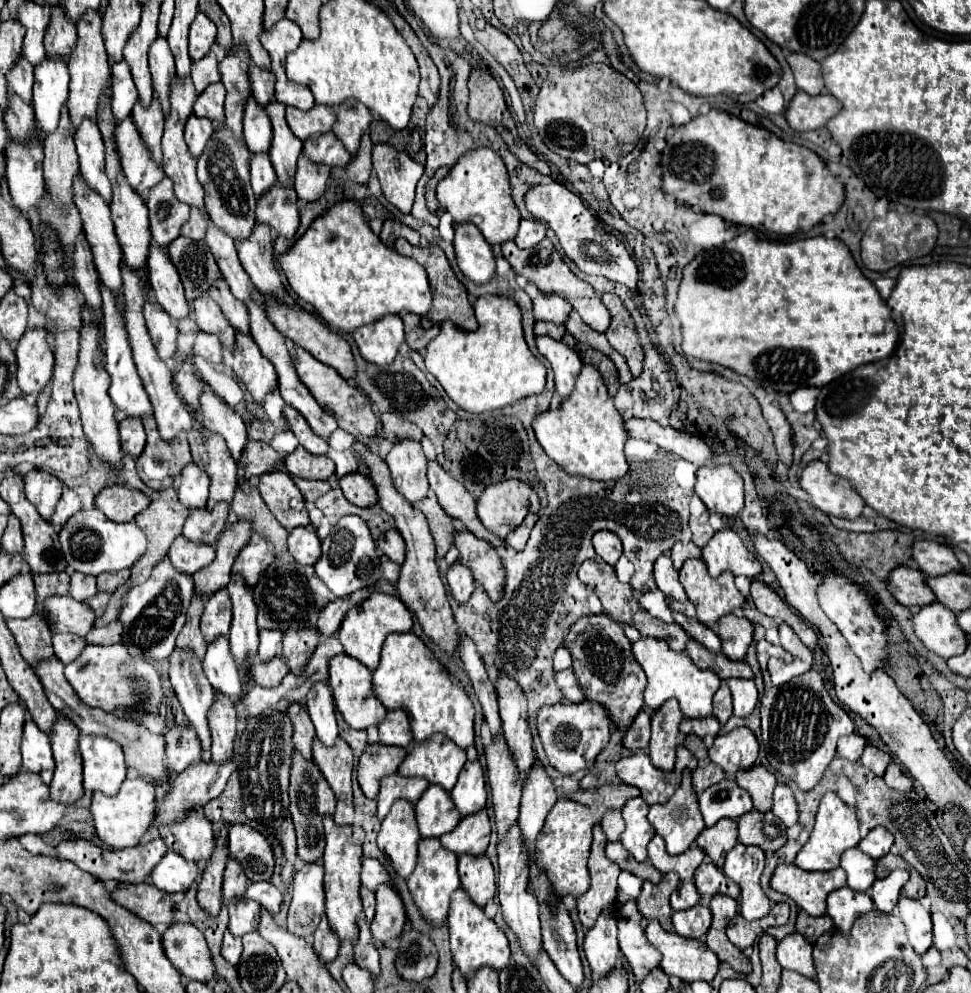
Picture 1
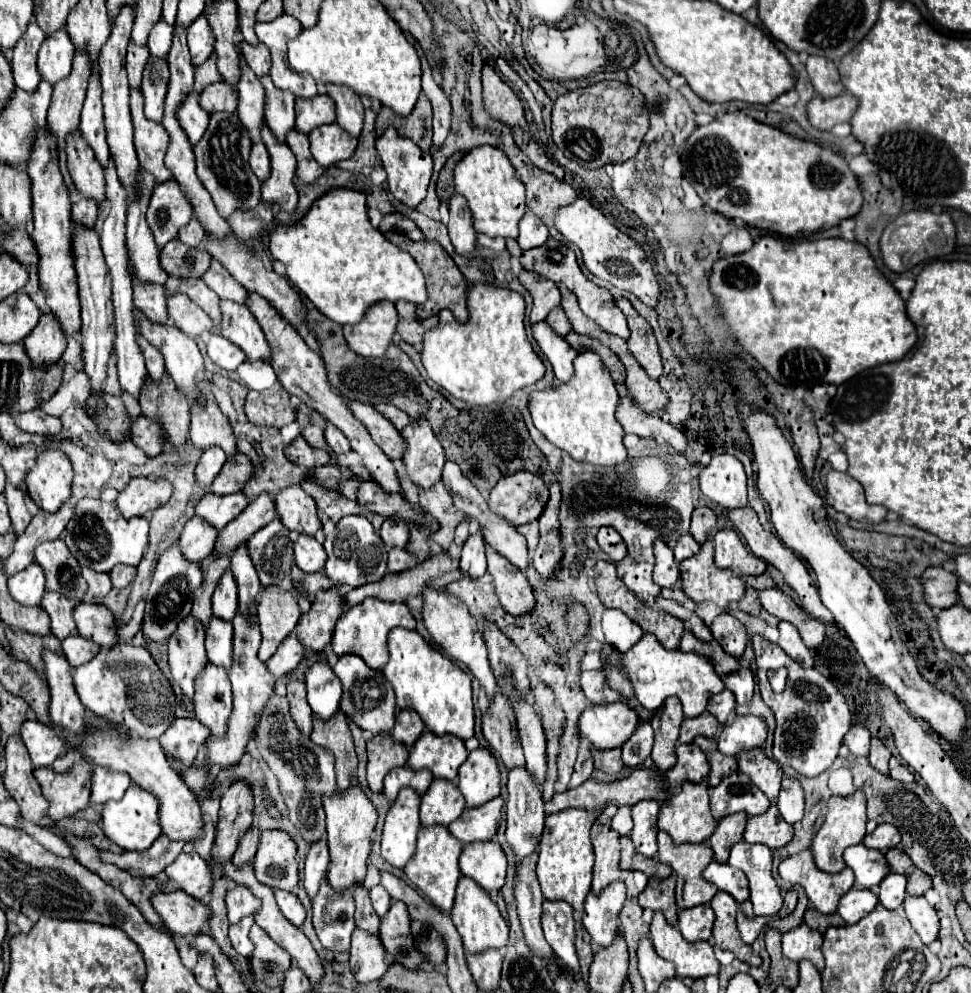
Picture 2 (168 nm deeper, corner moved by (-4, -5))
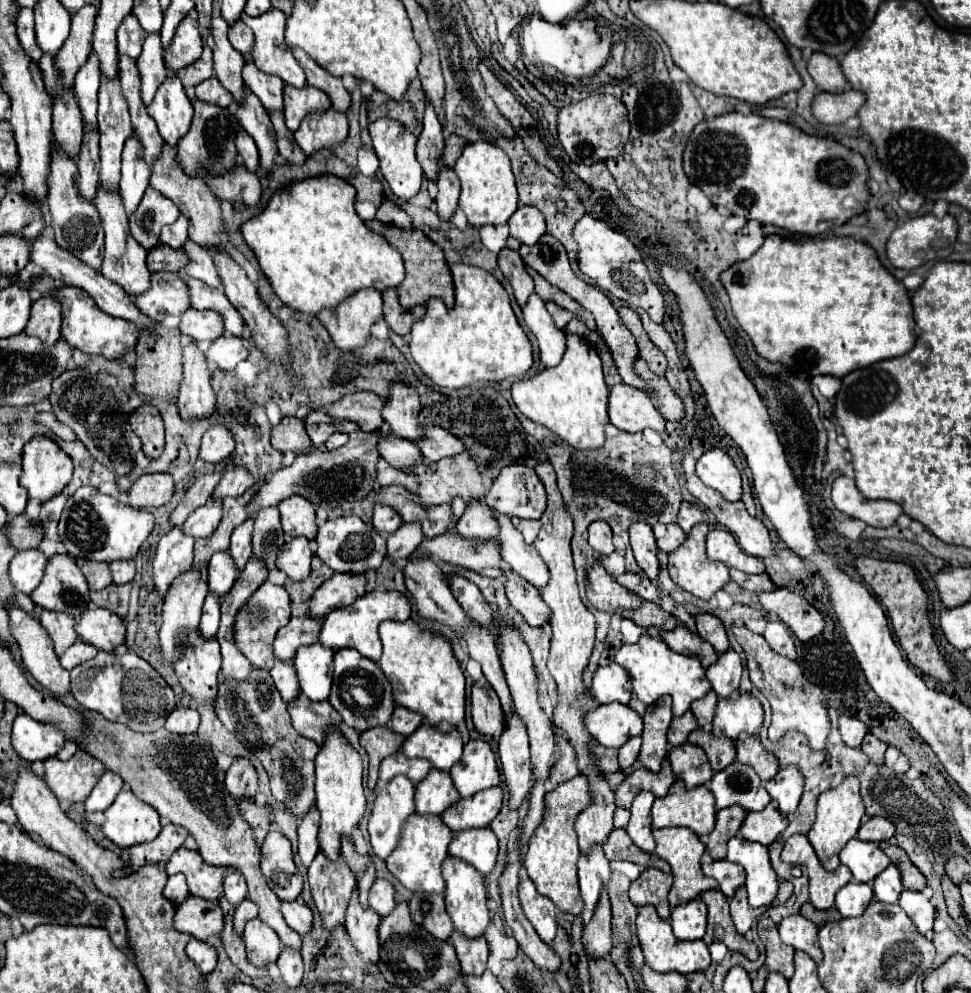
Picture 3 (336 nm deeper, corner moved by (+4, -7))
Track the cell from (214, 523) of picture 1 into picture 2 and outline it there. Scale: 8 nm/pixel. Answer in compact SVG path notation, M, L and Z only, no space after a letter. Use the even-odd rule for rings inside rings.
M243 492L227 494L227 496L215 496L205 494L201 502L195 508L195 514L207 522L211 522L217 530L225 528L245 506L249 504L247 496Z

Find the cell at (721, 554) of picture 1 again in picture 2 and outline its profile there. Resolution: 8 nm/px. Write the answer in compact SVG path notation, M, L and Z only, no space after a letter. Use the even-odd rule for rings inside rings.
M719 530L713 538L715 542L715 566L729 568L739 576L759 576L765 572L767 564L761 558L755 558L737 532Z

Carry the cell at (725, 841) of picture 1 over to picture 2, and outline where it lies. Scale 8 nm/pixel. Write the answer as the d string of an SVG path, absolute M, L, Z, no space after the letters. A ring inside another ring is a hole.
M737 812L733 816L725 816L723 820L719 820L717 830L713 832L713 836L707 840L709 846L715 852L715 860L717 862L727 862L729 858L729 850L733 844L743 840L743 832L745 832L745 824L747 824L747 814L745 812Z

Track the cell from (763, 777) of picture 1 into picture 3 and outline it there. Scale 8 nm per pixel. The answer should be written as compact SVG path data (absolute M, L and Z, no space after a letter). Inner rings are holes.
M743 734L743 738L735 740L735 748L737 748L737 762L751 766L763 782L769 782L777 774L779 770L777 758L761 746L757 736L751 738L749 734Z

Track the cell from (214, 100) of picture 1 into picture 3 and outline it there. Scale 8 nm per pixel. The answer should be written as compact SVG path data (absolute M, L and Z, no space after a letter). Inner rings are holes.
M209 78L209 80L201 82L199 86L195 86L195 96L201 102L215 104L221 108L227 108L233 102L231 94L227 94L227 90L221 86L221 82L217 78Z

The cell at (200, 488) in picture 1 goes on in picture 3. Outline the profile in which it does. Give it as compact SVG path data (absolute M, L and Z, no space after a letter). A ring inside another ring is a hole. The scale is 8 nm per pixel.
M211 426L201 442L199 458L205 464L221 464L233 452L233 438L225 426Z

